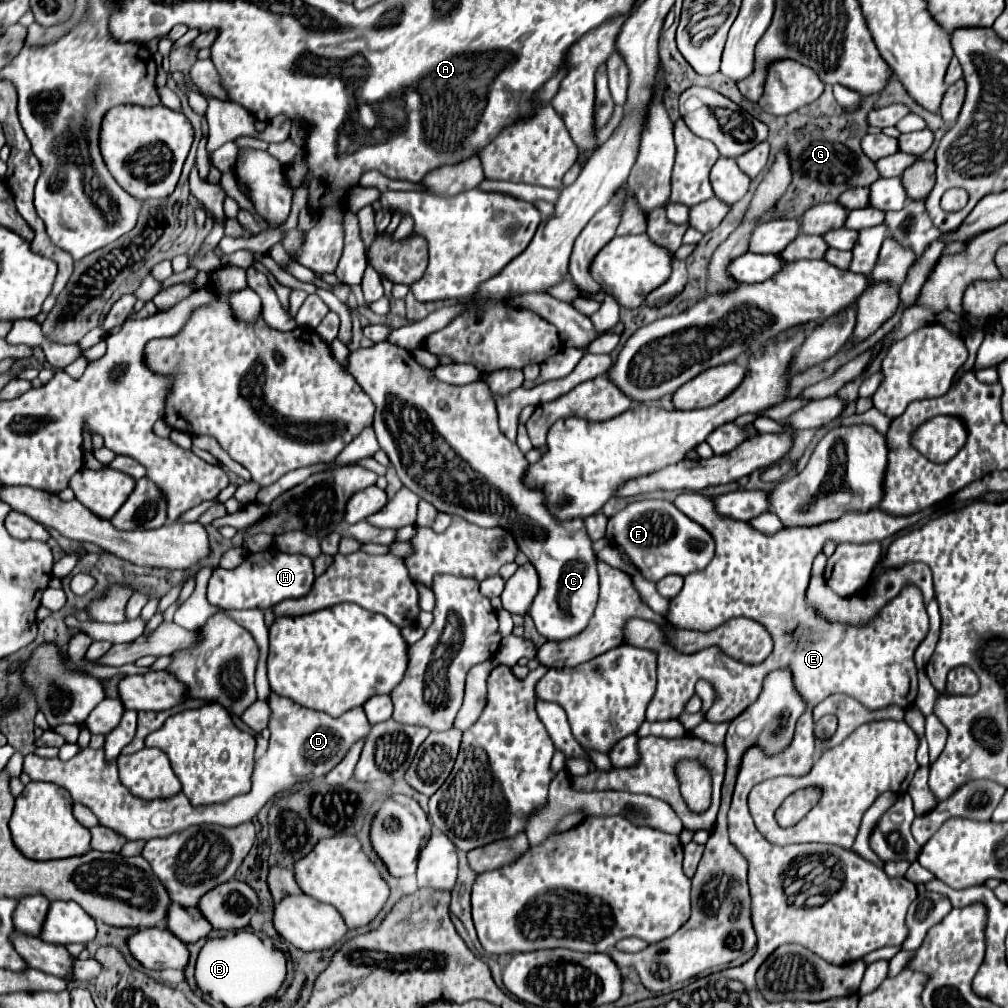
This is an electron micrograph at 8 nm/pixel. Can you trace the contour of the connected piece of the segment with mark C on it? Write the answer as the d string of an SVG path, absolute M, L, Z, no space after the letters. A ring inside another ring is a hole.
M375 343L369 349L359 349L349 353L349 361L343 367L361 389L375 403L375 435L381 449L389 455L399 479L405 487L417 493L421 499L429 501L437 511L447 515L465 517L465 521L481 527L503 527L509 529L517 541L521 553L533 563L539 573L539 591L529 607L529 615L537 631L553 641L569 639L581 633L589 619L593 617L599 593L597 579L597 555L593 551L593 541L587 535L581 517L569 521L557 521L549 509L545 509L545 495L541 489L525 485L525 473L529 461L511 443L497 425L497 407L493 393L485 381L475 381L469 385L449 385L433 375L433 369L417 365L407 349L393 343Z

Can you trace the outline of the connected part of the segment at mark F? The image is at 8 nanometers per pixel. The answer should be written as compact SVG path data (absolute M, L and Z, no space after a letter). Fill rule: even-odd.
M643 499L629 503L623 511L613 515L607 525L607 539L617 545L629 561L649 581L659 581L665 575L689 575L703 569L713 557L713 539L701 525L681 515L679 509L663 499Z

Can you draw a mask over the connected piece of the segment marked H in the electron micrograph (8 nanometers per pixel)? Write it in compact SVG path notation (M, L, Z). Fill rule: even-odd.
M265 549L261 553L247 553L243 563L235 569L217 567L207 583L207 601L219 609L269 609L285 599L297 599L311 591L315 581L313 561L301 553L283 553L279 549Z

